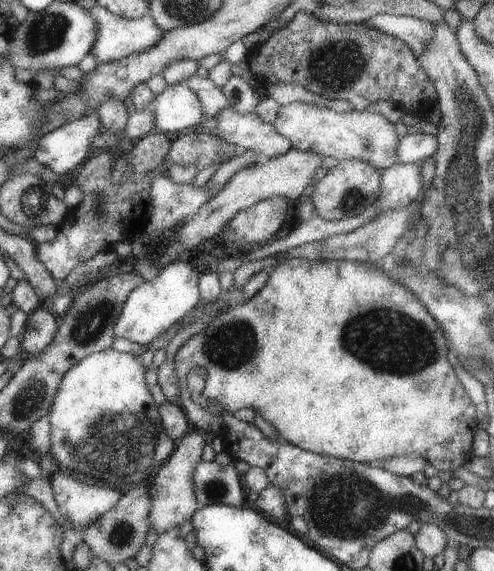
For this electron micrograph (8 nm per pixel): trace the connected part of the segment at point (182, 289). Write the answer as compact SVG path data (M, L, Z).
M183 257L160 270L159 276L137 286L122 307L122 316L116 326L117 337L140 345L147 345L155 336L165 332L202 301L198 288L201 272Z

